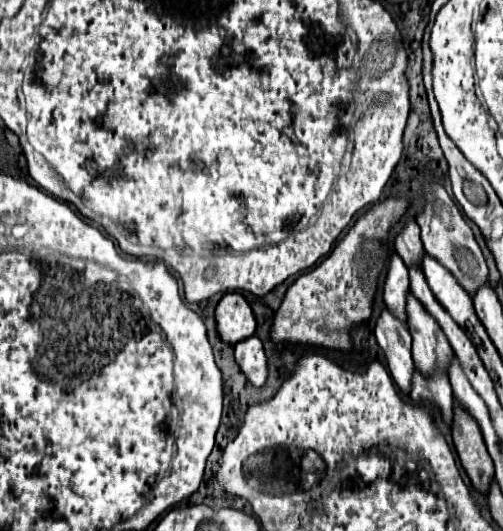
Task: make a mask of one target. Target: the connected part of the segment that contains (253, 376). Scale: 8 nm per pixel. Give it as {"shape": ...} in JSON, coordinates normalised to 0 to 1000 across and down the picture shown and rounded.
{"shape":[[[513,635],[477,642],[465,653],[465,676],[469,676],[477,699],[489,706],[493,721],[501,721],[505,729],[521,729],[529,721],[533,684],[529,684],[521,642]]]}

